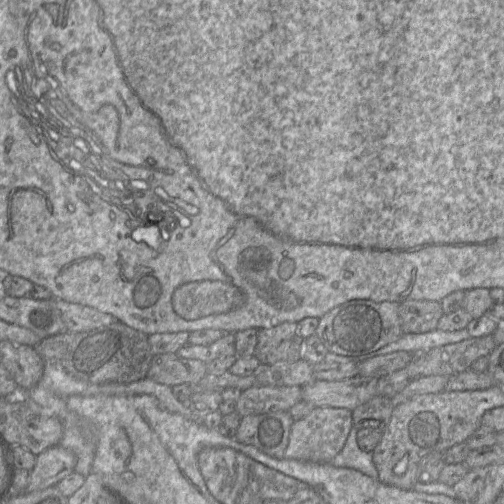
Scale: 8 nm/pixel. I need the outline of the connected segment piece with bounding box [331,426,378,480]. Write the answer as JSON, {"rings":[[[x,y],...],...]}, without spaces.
{"rings":[[[352,426],[343,449],[335,456],[331,464],[335,467],[351,468],[378,480],[378,472],[372,461],[372,452],[362,451],[357,444],[357,431]]]}

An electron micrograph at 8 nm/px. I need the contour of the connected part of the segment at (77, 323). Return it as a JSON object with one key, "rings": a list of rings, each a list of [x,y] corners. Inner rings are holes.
{"rings":[[[50,298],[49,301],[52,301],[54,307],[60,312],[65,332],[89,331],[118,321],[112,315],[86,305],[58,298]]]}

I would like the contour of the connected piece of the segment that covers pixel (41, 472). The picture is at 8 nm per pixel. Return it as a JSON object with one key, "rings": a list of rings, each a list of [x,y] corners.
{"rings":[[[58,445],[44,450],[36,456],[35,466],[22,494],[56,485],[64,477],[75,472],[76,463],[77,457],[69,449]]]}

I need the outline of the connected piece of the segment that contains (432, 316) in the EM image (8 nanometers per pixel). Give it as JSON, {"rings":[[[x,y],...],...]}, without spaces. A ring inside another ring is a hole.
{"rings":[[[407,300],[399,304],[403,334],[430,332],[437,328],[443,314],[439,301]]]}

